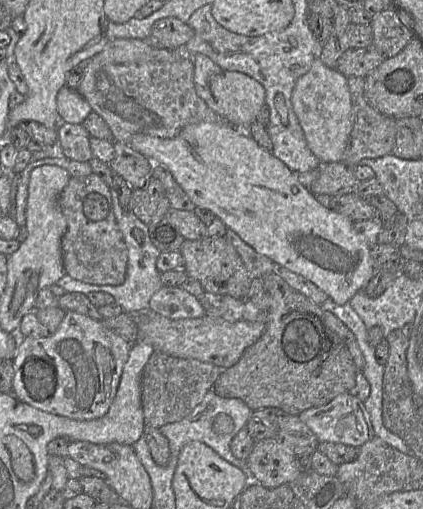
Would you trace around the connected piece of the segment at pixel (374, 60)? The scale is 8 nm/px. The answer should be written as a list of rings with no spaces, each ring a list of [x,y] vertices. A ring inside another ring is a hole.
[[[375,45],[348,49],[337,61],[336,70],[346,77],[367,77],[386,57]]]

